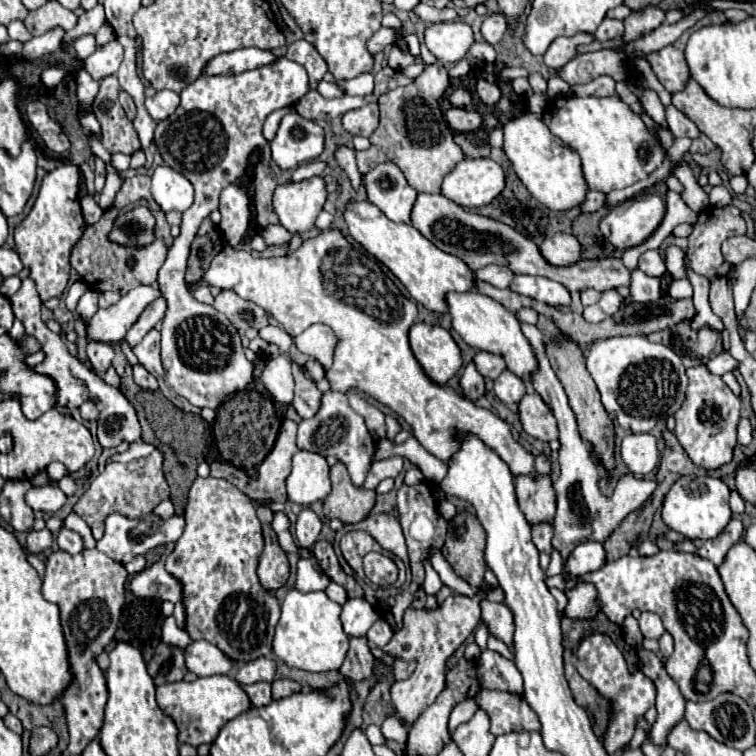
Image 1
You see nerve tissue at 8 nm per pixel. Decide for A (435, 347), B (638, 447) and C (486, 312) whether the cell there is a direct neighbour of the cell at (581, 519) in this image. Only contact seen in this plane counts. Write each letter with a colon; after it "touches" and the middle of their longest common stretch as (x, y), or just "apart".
A: apart
B: touches (638, 477)
C: touches (533, 351)

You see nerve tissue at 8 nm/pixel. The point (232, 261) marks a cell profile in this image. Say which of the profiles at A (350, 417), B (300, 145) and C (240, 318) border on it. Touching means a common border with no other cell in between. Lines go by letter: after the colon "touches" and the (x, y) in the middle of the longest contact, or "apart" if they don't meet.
A: touches (338, 391)
B: apart
C: touches (247, 299)

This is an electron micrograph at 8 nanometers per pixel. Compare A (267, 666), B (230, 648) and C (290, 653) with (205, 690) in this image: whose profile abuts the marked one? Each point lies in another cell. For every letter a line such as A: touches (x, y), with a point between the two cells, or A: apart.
A: touches (236, 681)
B: apart
C: apart

